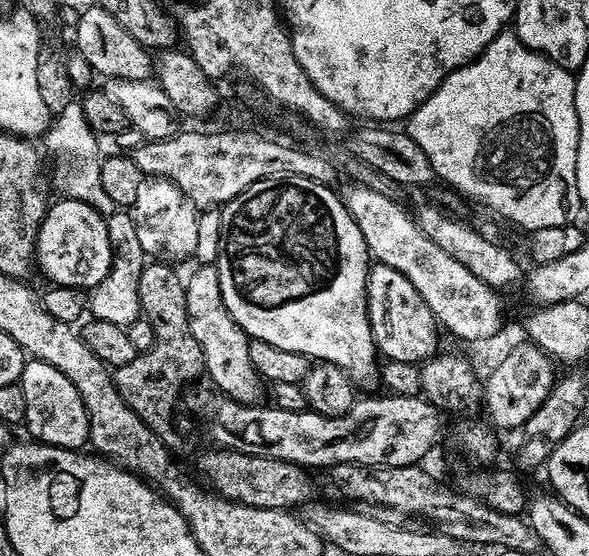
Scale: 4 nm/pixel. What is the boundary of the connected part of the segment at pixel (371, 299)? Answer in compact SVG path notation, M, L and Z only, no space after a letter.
M373 265L368 271L366 292L372 335L376 341L377 351L387 361L423 364L437 353L439 346L436 345L440 342L441 334L437 320L430 312L426 300L418 296L418 288L414 288L414 284L410 284L410 280L402 276L402 272L389 266Z

